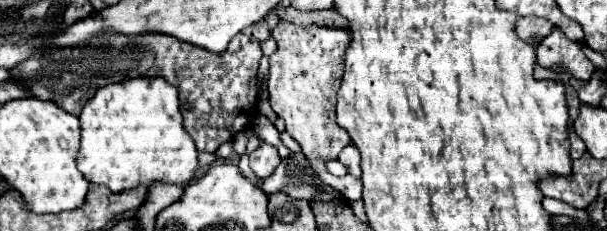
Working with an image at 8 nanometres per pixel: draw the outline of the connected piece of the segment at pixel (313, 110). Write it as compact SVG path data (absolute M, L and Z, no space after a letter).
M279 21L273 29L273 39L277 41L277 51L269 57L269 103L273 111L285 121L287 133L301 145L311 169L319 175L321 181L341 191L349 201L361 199L361 181L351 175L335 177L325 169L325 163L337 159L339 151L351 143L347 131L343 131L335 123L335 103L337 91L341 85L345 49L351 39L345 29L329 29L329 27L301 27L289 21Z

